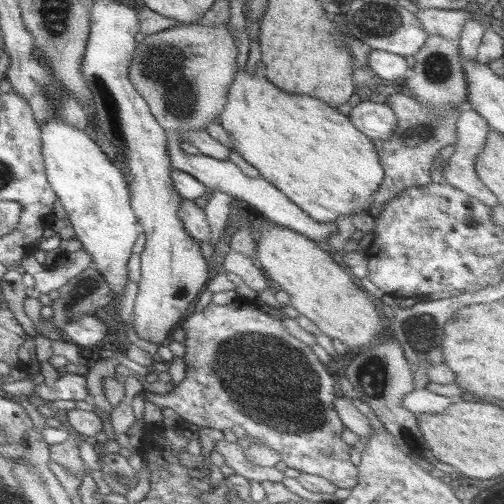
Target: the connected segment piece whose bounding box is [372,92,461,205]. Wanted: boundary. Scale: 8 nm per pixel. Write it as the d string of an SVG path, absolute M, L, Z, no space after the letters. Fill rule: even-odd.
M404 92L390 95L390 101L386 106L396 114L396 131L386 141L372 141L384 170L382 185L373 198L374 205L381 205L392 200L406 188L418 188L418 186L427 186L431 183L430 168L438 152L456 143L456 121L459 120L461 112L461 110L452 110L442 118L432 116L418 104L413 96Z

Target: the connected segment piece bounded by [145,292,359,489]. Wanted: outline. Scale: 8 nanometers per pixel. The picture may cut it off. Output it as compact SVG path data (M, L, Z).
M240 292L230 304L216 306L210 303L208 307L200 311L194 311L192 315L183 320L180 326L187 334L184 343L186 346L186 354L183 357L186 363L187 373L185 374L184 380L182 380L180 384L177 384L168 394L157 395L152 394L152 392L146 392L146 402L156 404L160 409L170 408L170 410L174 410L180 418L183 418L184 422L196 424L196 426L199 427L216 428L216 430L222 431L228 430L228 428L234 428L234 426L240 426L240 428L244 428L244 432L246 432L248 436L256 438L263 446L278 452L282 462L284 462L288 468L300 470L301 473L321 476L329 480L332 484L335 484L337 488L351 489L357 485L359 470L358 467L350 461L350 454L348 452L350 452L351 446L342 441L340 437L345 426L335 409L336 398L338 398L336 396L338 381L328 372L310 346L305 345L302 341L288 333L284 325L282 325L282 320L274 319L267 313L264 313L255 303L252 294Z

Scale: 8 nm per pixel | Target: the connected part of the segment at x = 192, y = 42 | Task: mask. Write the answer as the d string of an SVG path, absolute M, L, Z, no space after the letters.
M227 22L215 25L176 23L172 28L138 39L129 77L136 90L144 97L154 120L164 128L168 140L179 140L184 130L206 130L208 124L219 118L226 107L228 91L235 79L238 46Z

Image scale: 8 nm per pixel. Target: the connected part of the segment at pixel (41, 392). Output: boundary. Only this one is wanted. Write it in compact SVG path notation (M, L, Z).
M64 373L64 376L59 377L52 387L45 383L35 385L34 394L42 400L50 402L57 400L80 402L92 399L90 392L88 392L85 375L73 373Z

